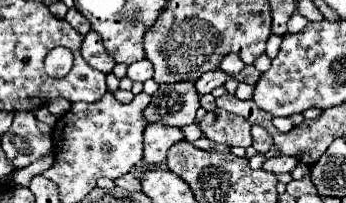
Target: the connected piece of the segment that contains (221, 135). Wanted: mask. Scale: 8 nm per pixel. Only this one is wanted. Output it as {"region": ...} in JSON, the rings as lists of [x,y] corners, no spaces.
{"region":[[[220,108],[208,112],[200,122],[200,128],[206,138],[214,142],[222,142],[226,146],[248,148],[252,144],[250,124],[242,116],[236,116]]]}

